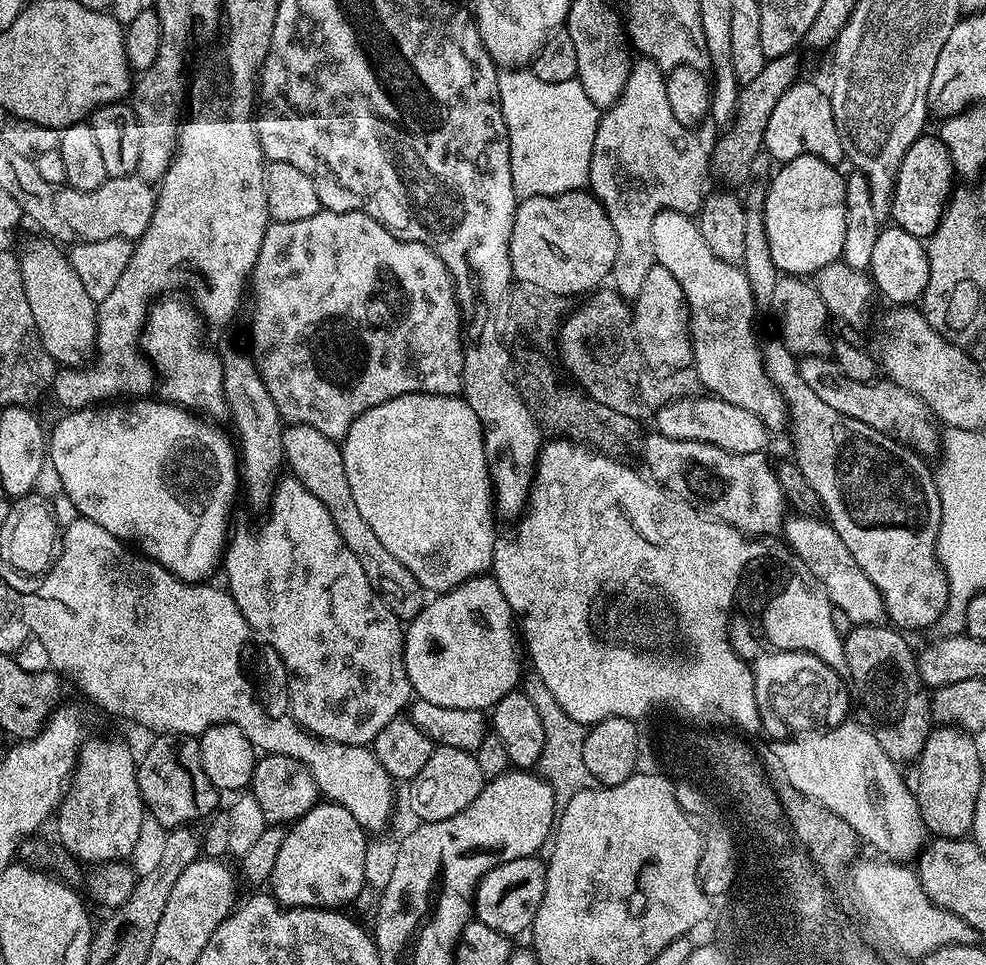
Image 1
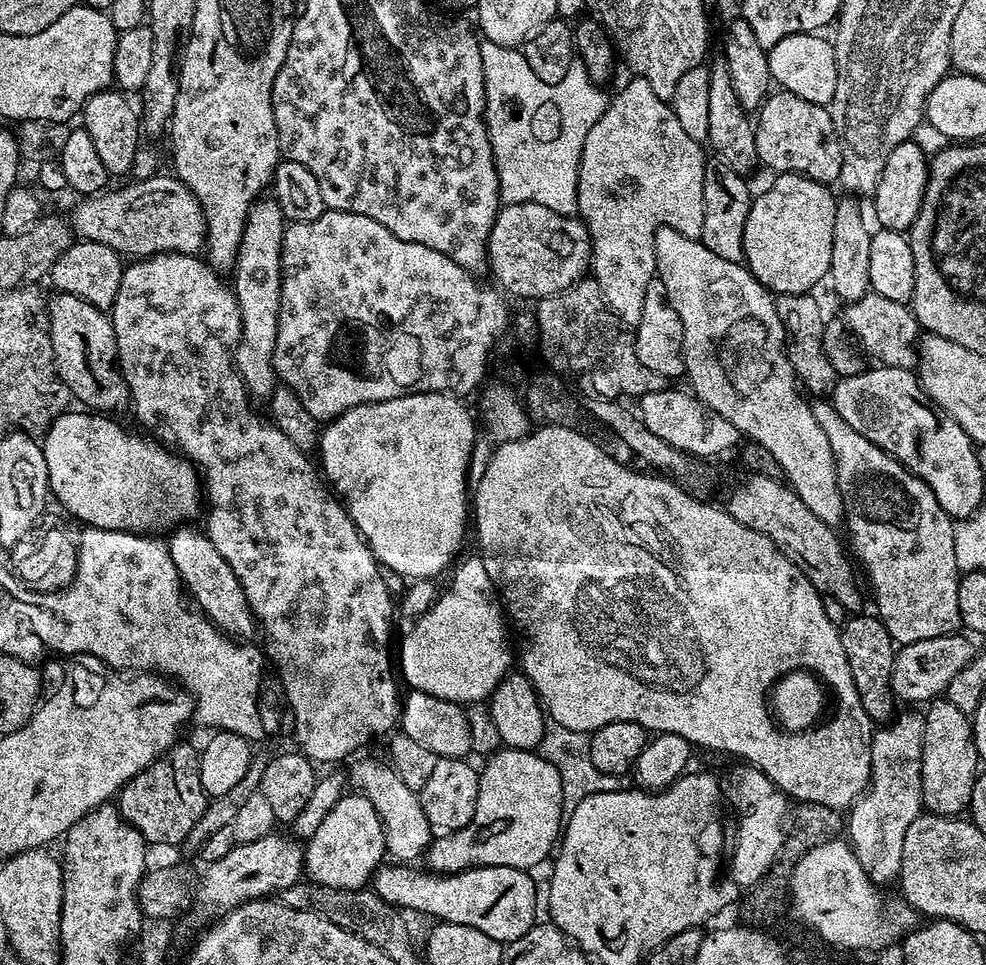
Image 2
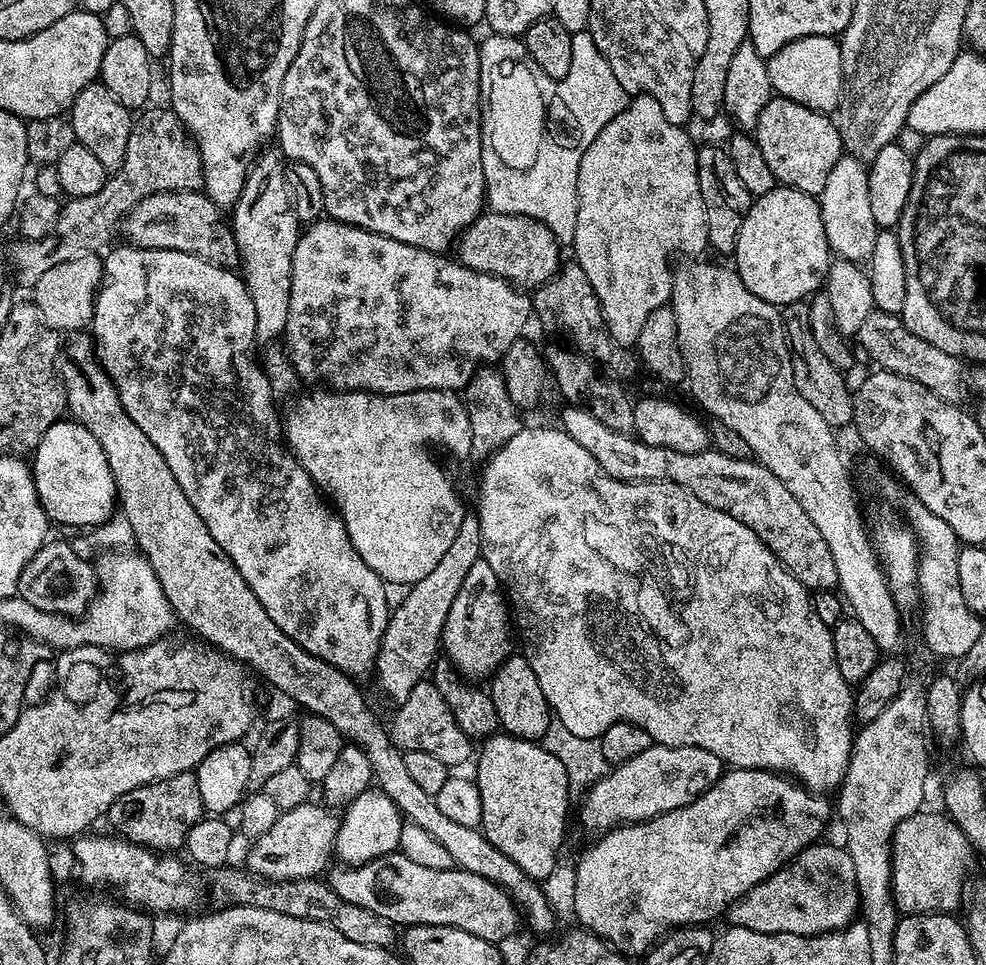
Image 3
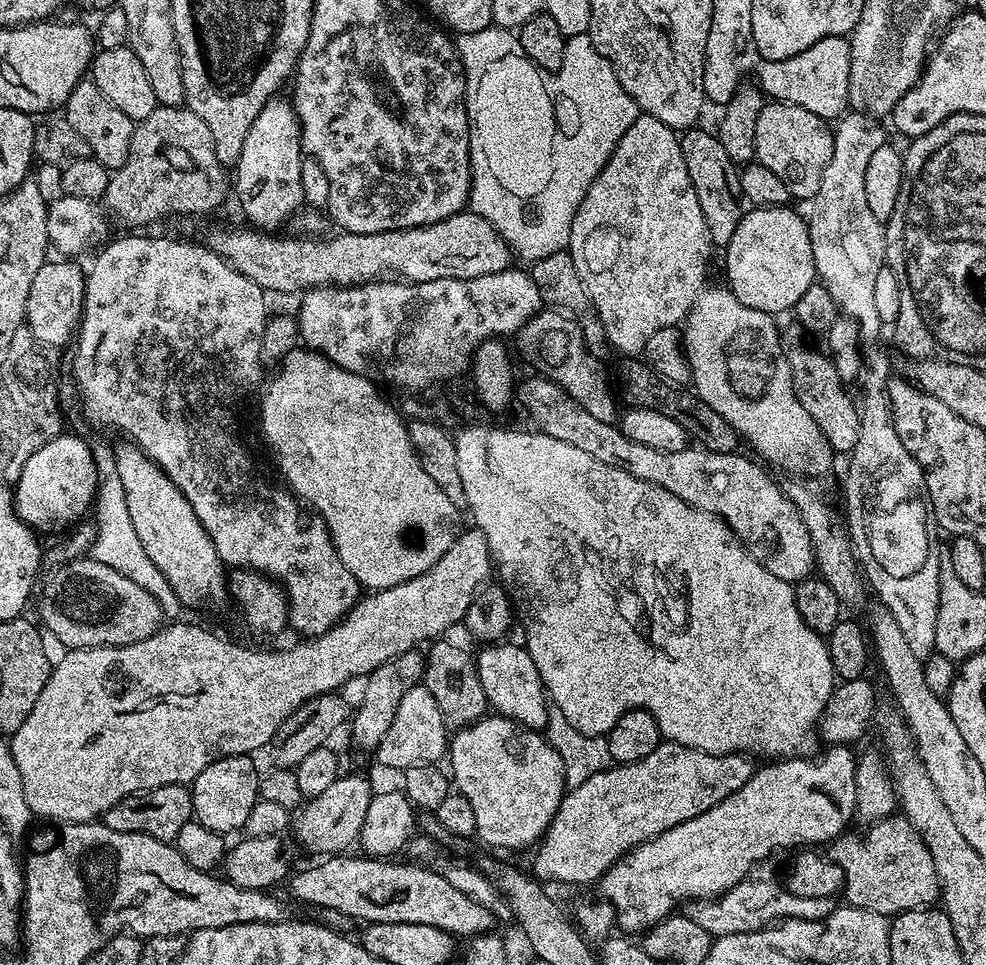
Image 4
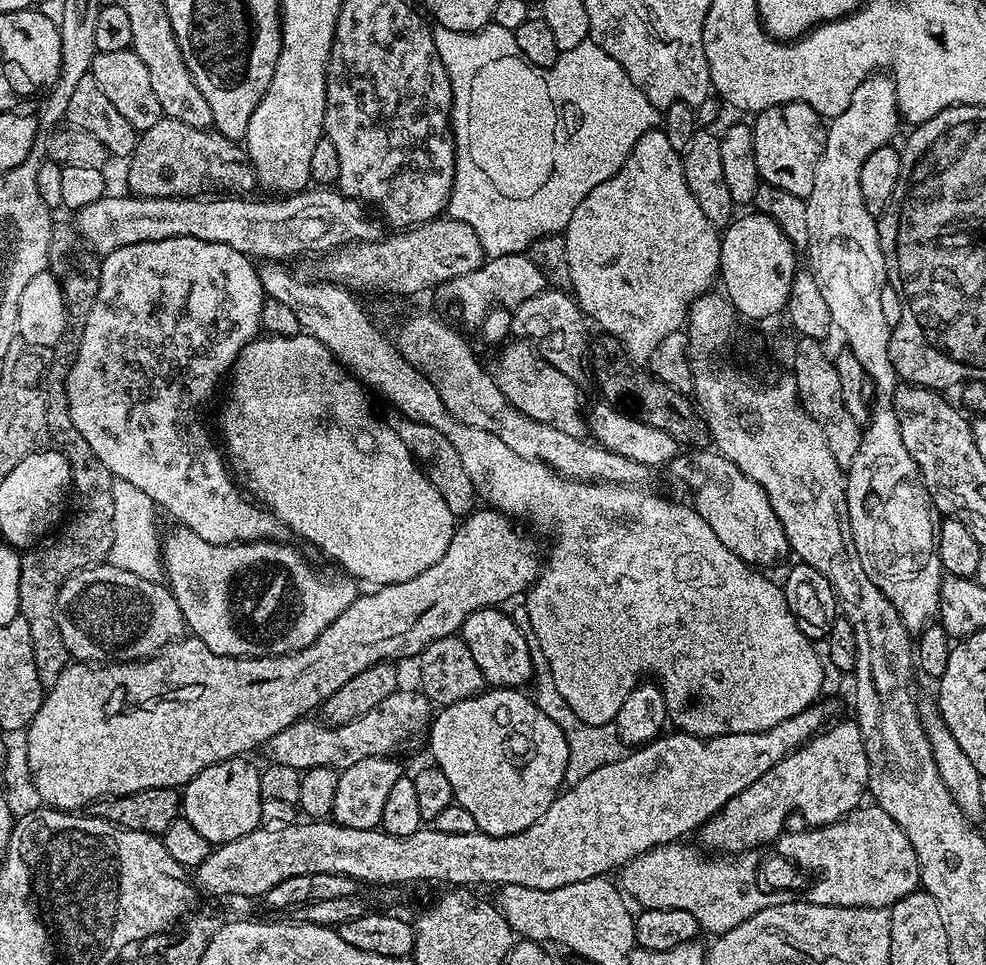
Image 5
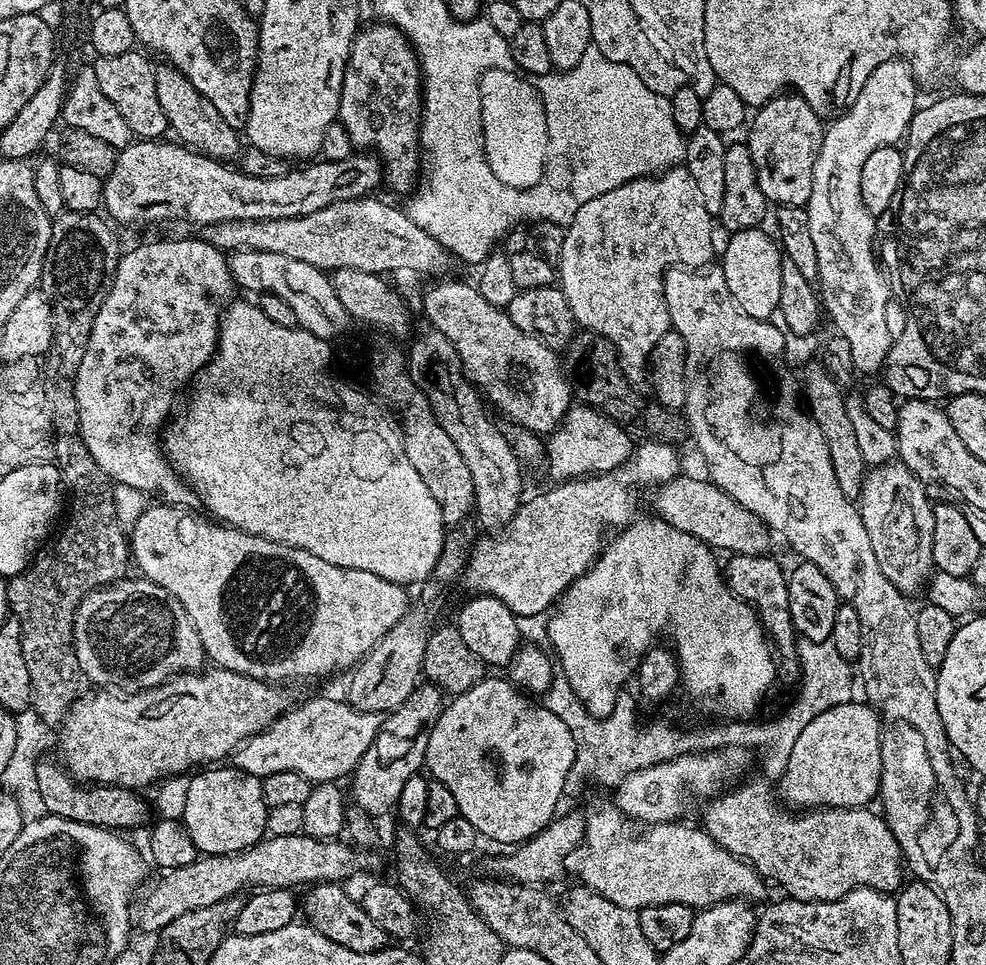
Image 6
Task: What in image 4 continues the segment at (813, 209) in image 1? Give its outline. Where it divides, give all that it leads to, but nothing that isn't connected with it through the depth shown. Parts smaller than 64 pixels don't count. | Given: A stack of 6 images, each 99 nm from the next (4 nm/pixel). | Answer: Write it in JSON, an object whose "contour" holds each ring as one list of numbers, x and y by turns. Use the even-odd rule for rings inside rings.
{"contour":[[792,206,753,207,745,211,744,217,738,222,738,230,734,230,734,238,730,238,723,256,724,268,728,271,727,287,734,294,734,298,742,302,742,306,754,306,754,310,779,314,787,308,788,311,795,309,798,298,802,298,802,294,806,294,806,290,810,290,810,286,818,280,814,264,814,250,808,233,808,221,803,215,799,216]]}

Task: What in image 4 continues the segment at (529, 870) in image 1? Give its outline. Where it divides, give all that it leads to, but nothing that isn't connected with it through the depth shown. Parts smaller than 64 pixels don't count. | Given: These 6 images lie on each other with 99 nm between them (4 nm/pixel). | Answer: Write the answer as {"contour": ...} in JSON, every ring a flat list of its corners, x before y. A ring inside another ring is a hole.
{"contour":[[332,854,324,860,321,864,316,864,313,868,308,868,305,872,300,872,296,877,293,875,292,880,292,892,297,896,298,899,302,900,306,904,314,904,318,907,318,910,325,908,333,908,338,910,343,916,351,918,353,921,360,920,370,924,381,924,382,922,406,922,407,924,425,924,426,926,434,926,435,928,441,928,443,932,451,932,453,937,471,938,473,936,482,936,493,931,492,924,494,924,494,917,490,909,486,906,480,905,477,900,472,897,468,897,460,890,456,890,453,885,443,876,439,870,433,870,424,868,428,866,421,866,416,862,407,862,408,864,395,864,397,861,392,858,365,858,363,855,360,856,348,856,352,854]]}

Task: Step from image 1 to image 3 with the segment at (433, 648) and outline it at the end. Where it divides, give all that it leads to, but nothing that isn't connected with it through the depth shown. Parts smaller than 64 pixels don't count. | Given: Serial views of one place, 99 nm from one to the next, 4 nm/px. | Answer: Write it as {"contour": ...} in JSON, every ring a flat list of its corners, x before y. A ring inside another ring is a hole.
{"contour":[[483,558,474,562,474,566,470,566,470,574,466,574,466,578,462,582,462,590,458,590,458,594,450,606,450,614,444,623,442,652,447,659,451,660,456,671,465,678,491,677,503,660,507,660,509,656,513,655,514,624,510,619,510,604,500,587,499,578,494,574,494,570,490,570,490,566]]}

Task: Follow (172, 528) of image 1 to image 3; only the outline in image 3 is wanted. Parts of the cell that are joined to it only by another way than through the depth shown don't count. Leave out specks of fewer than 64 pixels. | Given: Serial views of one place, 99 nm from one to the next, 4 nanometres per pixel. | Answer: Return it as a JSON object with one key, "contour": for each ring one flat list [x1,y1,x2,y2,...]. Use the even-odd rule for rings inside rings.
{"contour":[[71,418,57,420,50,426,50,430,46,430,46,434,40,439,39,446,34,449,33,456,36,457,30,460,32,477,36,483,36,493,40,499,40,504,43,506,49,521,56,523,57,520,58,523,69,524,72,528,92,530,97,525,106,523,117,511,116,483,110,474,106,454,98,442,98,438,94,438,94,434,90,434,90,430,86,430,86,426,77,424]]}

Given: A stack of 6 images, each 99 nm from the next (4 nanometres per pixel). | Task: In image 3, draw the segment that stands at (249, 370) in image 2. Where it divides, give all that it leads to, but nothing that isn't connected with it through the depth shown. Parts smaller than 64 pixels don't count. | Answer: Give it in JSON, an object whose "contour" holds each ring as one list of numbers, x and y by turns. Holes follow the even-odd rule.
{"contour":[[261,151,253,159,252,168,246,174,246,182,242,186,242,194,230,210,230,223,234,238,238,242,244,284,250,290,250,299,254,302,256,343,260,346,279,341,286,330,286,318,290,315,292,255,294,246,298,246,298,238,302,231,302,221,294,214,294,206,290,202,290,190,286,186,285,157,279,151,268,151]]}

